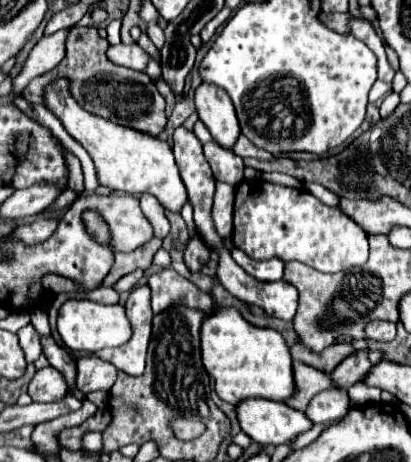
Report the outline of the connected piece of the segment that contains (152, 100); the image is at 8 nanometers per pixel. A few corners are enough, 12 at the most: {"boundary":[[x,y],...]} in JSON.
{"boundary":[[74,25],[66,57],[22,91],[68,77],[96,115],[158,137],[164,97],[144,71],[106,59],[96,27]]}

